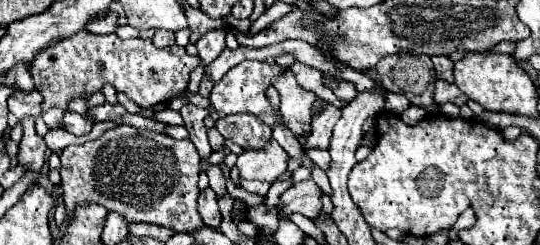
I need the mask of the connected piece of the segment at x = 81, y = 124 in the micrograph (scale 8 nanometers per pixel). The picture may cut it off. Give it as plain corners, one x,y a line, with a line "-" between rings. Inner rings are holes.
67,111
65,117
63,117
63,129
69,131
69,133
73,133
73,135
87,135
93,129
93,125
83,115

